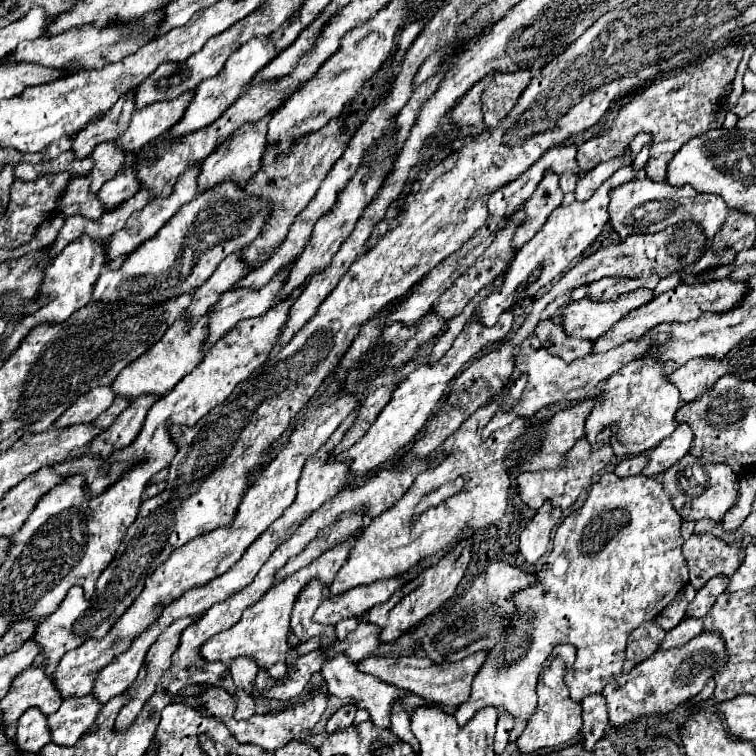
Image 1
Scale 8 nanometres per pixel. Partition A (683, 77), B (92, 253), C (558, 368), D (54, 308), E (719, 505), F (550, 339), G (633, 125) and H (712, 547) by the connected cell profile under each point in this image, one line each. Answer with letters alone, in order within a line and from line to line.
A G
B D
C
E
F
H

